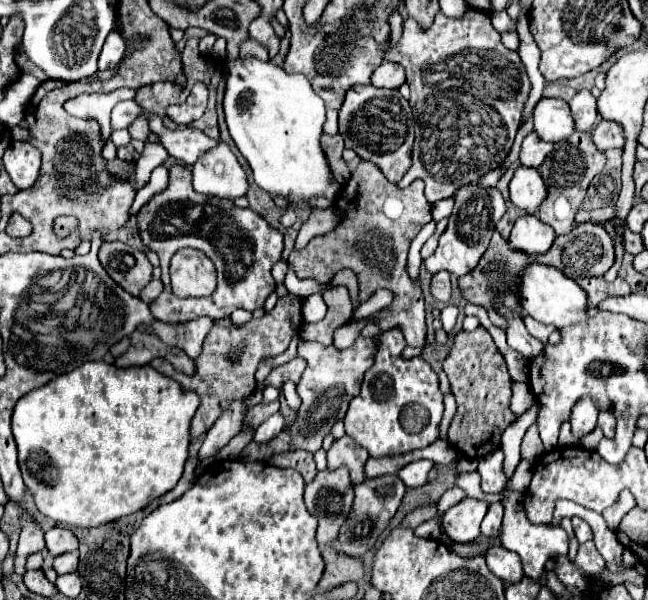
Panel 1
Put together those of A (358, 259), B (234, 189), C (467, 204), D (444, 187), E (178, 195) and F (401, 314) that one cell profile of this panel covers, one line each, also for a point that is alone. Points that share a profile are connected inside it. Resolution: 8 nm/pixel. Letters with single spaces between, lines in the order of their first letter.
A F
B
C
D
E

